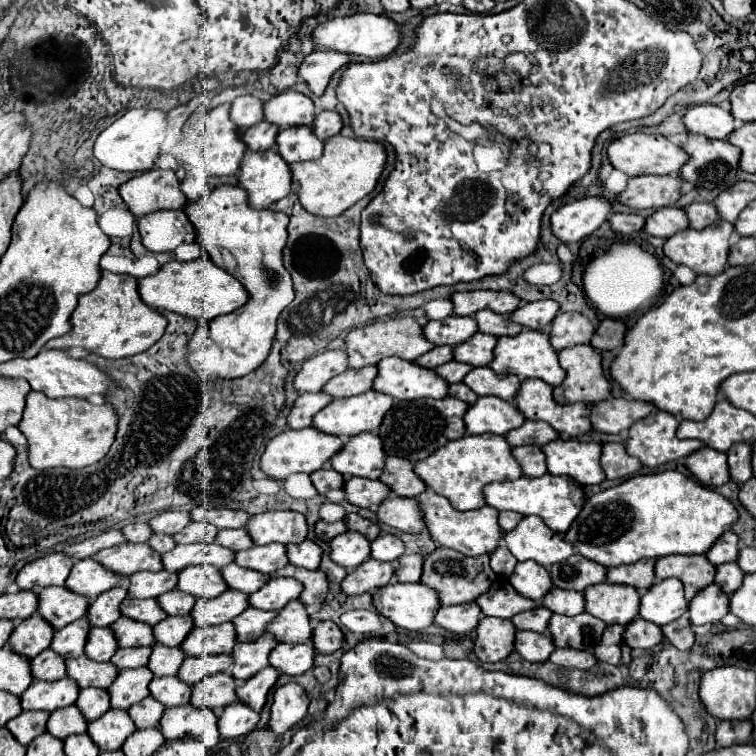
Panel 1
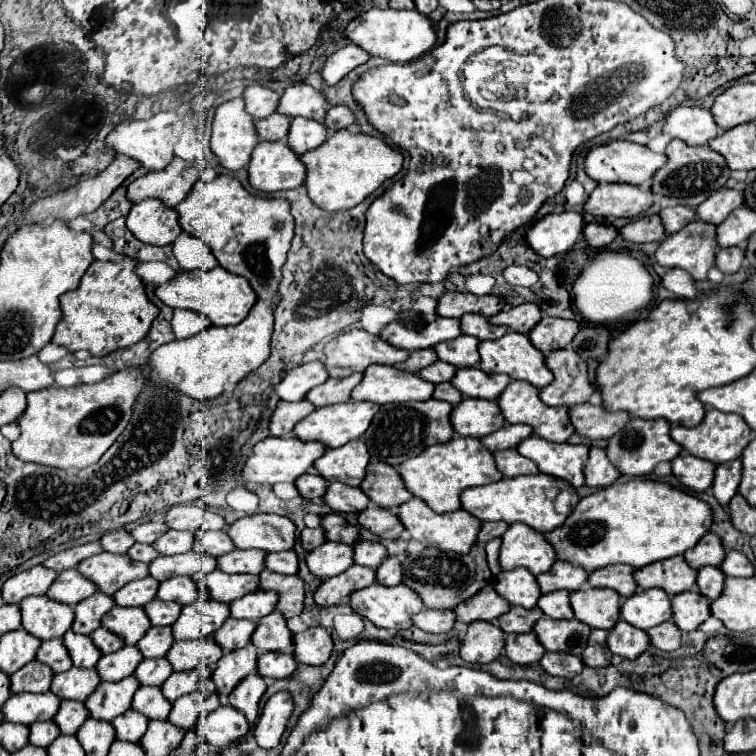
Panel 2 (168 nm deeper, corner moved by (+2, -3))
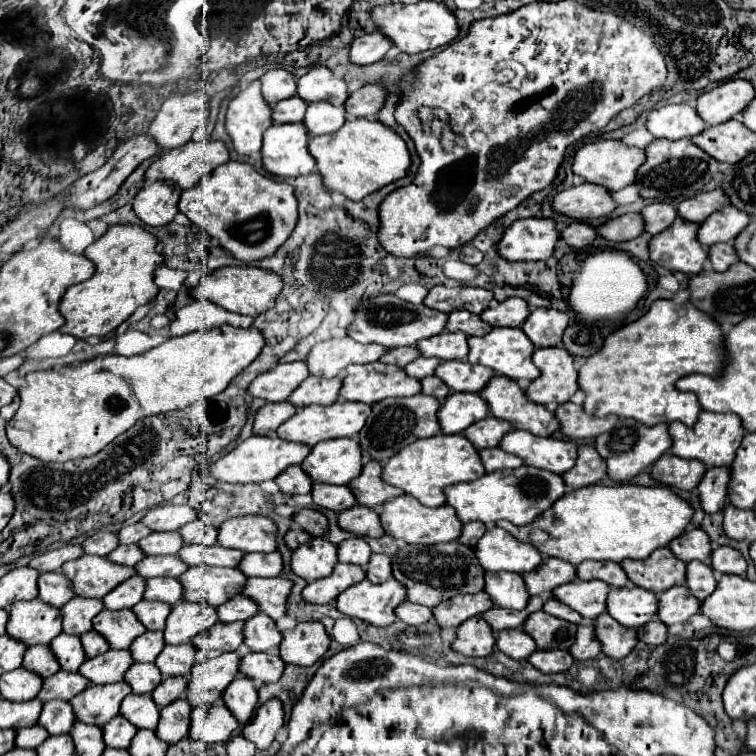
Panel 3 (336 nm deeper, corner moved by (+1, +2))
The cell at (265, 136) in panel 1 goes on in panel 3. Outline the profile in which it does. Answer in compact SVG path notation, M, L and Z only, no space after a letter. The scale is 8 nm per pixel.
M290 96L282 102L278 102L272 108L272 120L276 124L286 124L286 122L300 122L306 114L306 102L300 96Z

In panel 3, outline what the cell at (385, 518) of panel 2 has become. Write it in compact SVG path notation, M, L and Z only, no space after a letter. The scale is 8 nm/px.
M352 506L350 510L344 510L338 514L338 526L342 530L348 530L362 538L374 538L374 534L380 538L384 534L382 524L378 522L378 512L366 506Z

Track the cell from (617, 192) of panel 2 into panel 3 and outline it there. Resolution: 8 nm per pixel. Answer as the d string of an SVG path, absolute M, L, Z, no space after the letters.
M580 184L558 192L552 198L552 210L572 220L594 220L608 216L616 208L612 194L594 184Z

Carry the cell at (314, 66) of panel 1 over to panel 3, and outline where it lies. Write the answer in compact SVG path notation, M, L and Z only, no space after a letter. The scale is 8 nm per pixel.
M374 30L352 42L350 60L354 64L374 64L374 62L382 60L392 48L394 48L394 44L380 30Z

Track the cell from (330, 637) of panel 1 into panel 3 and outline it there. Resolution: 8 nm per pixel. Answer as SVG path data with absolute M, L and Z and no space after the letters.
M302 622L292 630L282 632L280 658L286 664L312 666L330 646L330 638L320 622Z

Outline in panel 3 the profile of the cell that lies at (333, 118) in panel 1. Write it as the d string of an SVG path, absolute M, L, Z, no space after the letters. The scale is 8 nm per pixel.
M372 82L354 90L344 106L350 116L376 118L376 114L384 108L384 102L386 102L386 88L382 86L382 82Z

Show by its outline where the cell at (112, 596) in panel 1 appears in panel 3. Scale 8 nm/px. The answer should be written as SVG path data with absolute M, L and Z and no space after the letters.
M72 598L68 600L62 612L62 632L66 634L84 634L92 630L92 618L102 610L102 600L96 598Z

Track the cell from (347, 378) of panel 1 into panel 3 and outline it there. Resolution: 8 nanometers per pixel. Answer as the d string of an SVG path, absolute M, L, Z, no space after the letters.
M308 376L308 378L286 398L286 402L294 404L296 408L304 408L304 406L310 406L310 404L322 404L322 406L334 404L334 402L338 400L340 382L342 382L340 376L336 376L336 378L332 378L332 380Z

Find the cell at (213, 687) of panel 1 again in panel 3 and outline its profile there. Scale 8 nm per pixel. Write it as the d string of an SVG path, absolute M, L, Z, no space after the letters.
M178 700L178 702L172 702L170 706L164 706L160 710L160 722L158 722L154 734L170 746L180 742L188 734L190 712L192 712L192 708L186 700Z

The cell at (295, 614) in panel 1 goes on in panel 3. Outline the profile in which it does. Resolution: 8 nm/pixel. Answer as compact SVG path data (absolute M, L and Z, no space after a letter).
M258 614L244 622L244 644L250 648L250 652L266 652L266 654L278 654L280 646L280 630L276 628L276 622L272 618L266 618L266 614Z

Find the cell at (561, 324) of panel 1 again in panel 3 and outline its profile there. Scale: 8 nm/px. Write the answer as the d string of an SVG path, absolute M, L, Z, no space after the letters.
M536 308L522 324L524 334L536 348L560 346L560 338L568 326L568 316L560 310Z

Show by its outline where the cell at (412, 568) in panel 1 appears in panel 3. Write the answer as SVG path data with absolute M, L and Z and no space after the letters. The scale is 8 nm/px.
M372 554L366 566L366 578L374 584L390 578L390 558L386 554Z

